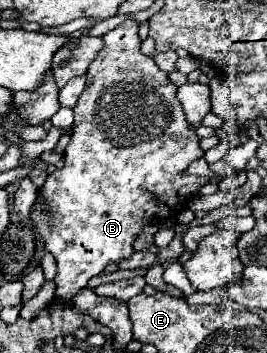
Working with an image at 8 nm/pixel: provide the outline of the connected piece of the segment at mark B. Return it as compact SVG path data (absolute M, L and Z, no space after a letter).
M128 20L102 36L104 48L88 66L86 90L74 106L74 124L70 144L64 150L64 168L48 174L40 188L40 200L32 206L32 222L38 236L46 242L58 264L56 300L70 302L88 280L112 262L120 262L132 254L132 242L146 224L158 224L172 218L198 196L198 190L208 184L208 178L192 176L186 168L204 156L196 130L186 122L182 104L178 102L174 86L166 72L156 62L140 52L138 24Z

